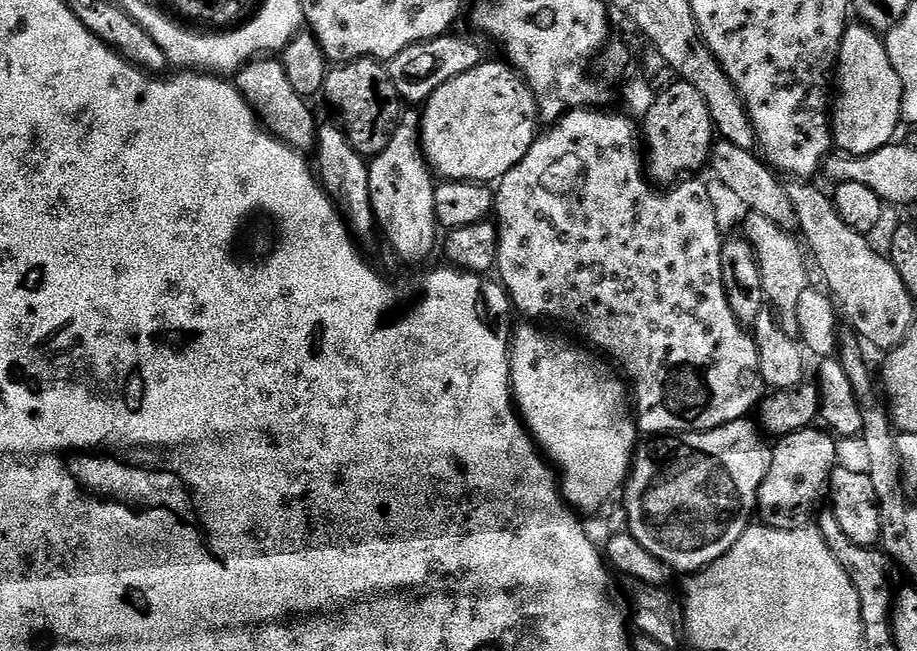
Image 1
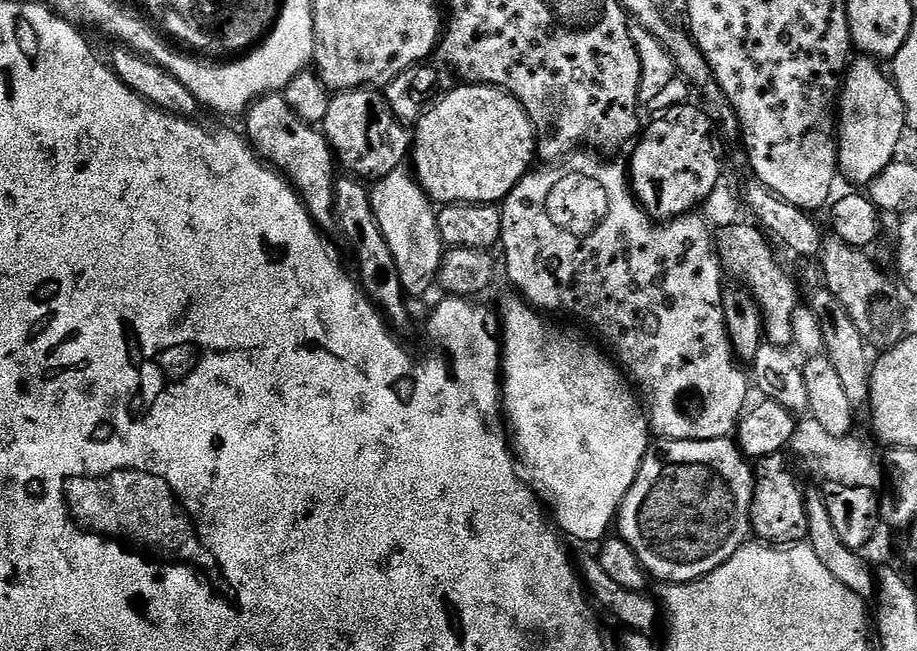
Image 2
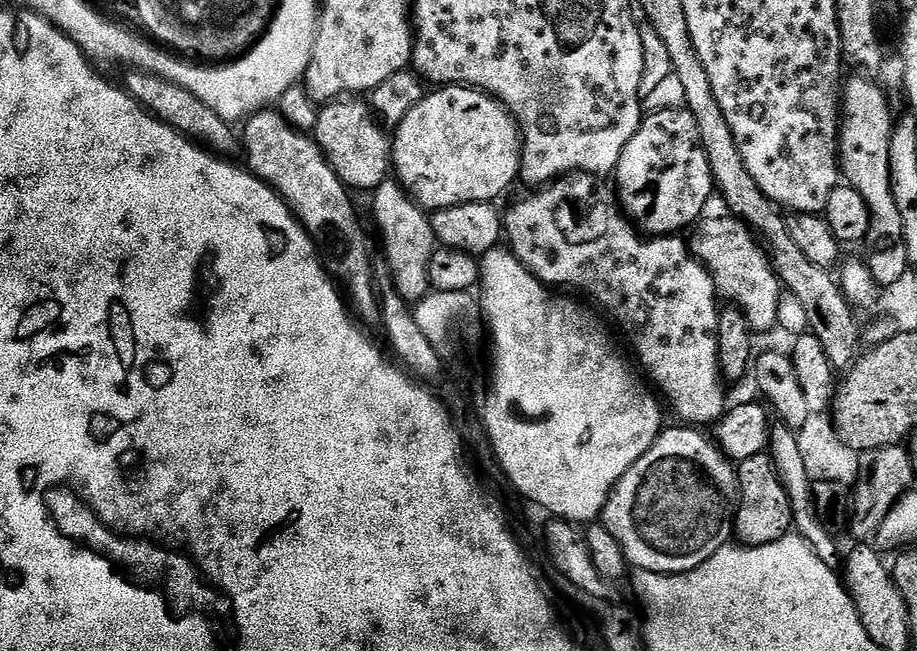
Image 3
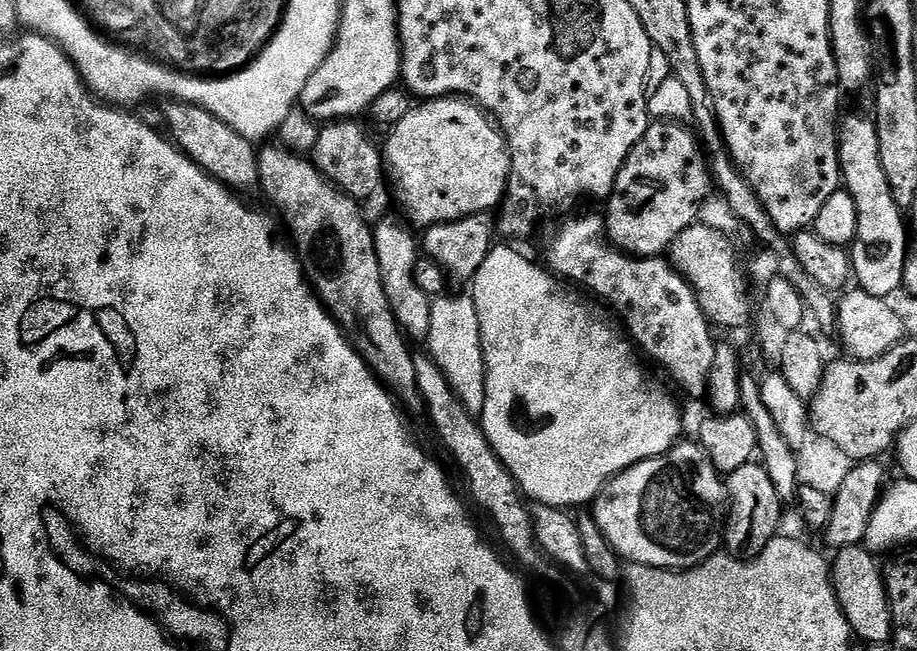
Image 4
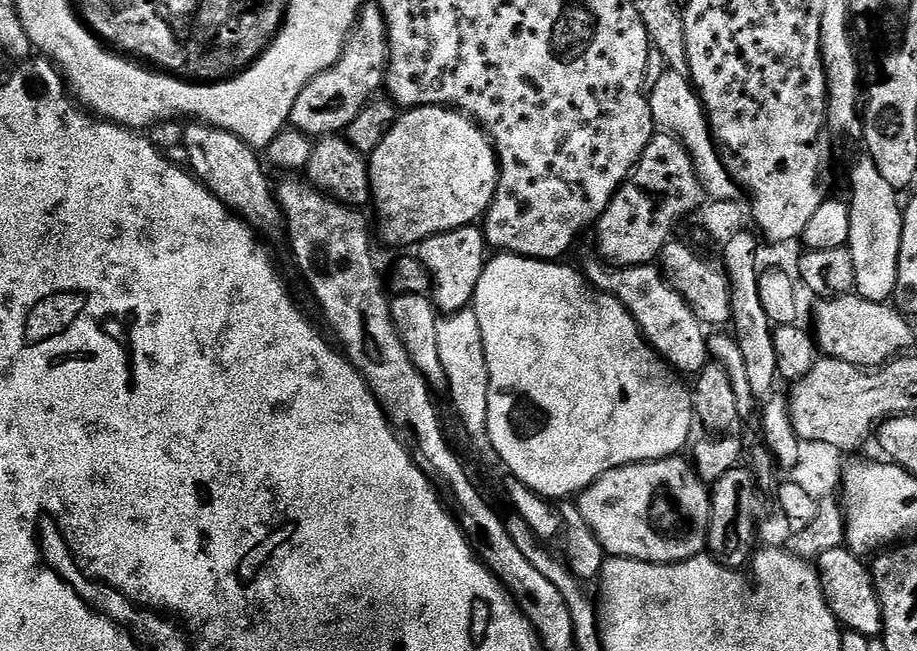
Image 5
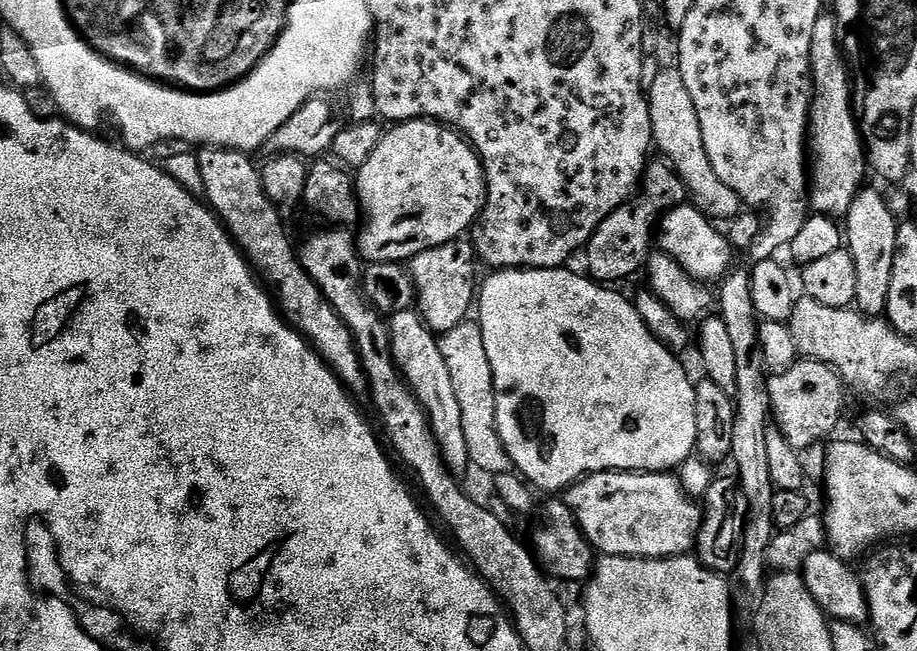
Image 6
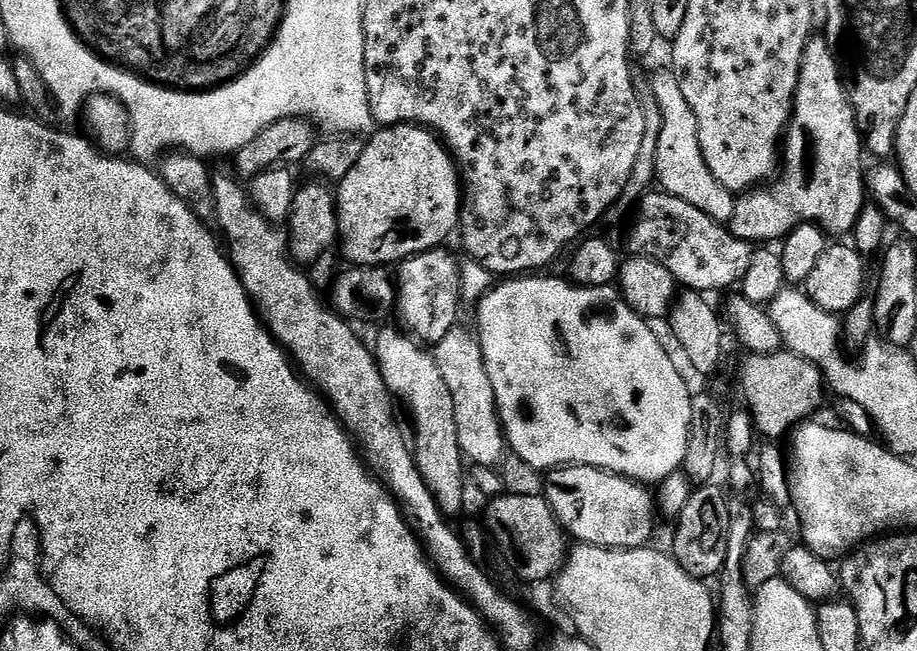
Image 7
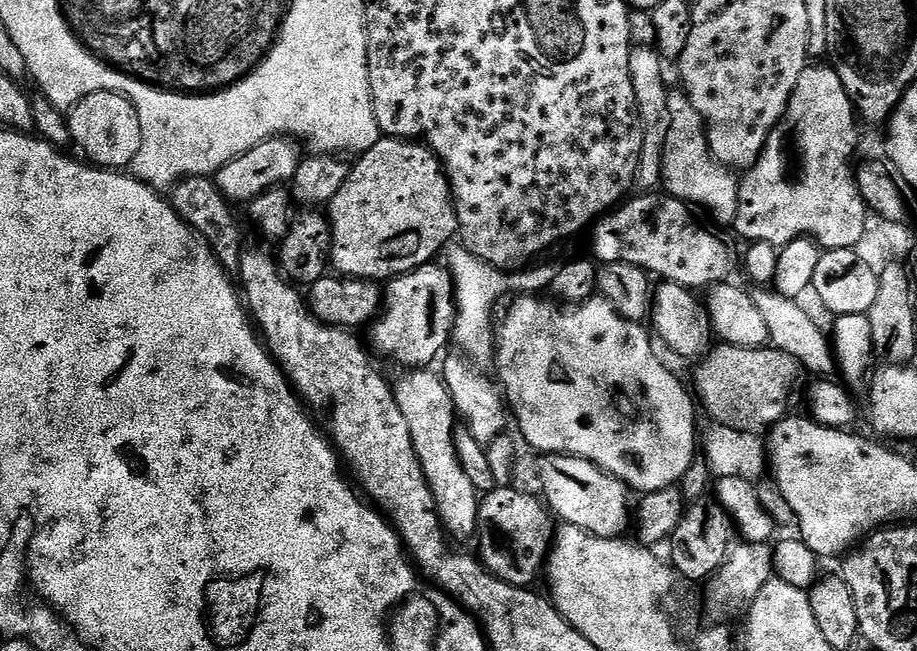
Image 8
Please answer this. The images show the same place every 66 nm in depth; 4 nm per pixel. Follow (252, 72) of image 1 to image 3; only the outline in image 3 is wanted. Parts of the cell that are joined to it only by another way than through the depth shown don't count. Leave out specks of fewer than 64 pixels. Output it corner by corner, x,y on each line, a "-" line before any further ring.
279,110
255,112
242,128
242,152
248,155
246,167
265,180
300,219
308,235
316,241
325,268
346,293
346,303
361,325
379,325
380,298
374,279
374,259
360,216
352,205
353,193
334,174
315,139
298,131

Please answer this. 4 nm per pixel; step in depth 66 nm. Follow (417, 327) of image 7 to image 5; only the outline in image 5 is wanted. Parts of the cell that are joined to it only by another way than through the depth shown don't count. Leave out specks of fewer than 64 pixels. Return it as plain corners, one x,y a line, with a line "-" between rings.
467,224
449,232
439,232
418,246
418,259
426,266
432,279
430,299
441,313
449,314
467,309
476,293
478,278
486,263
483,231
476,224

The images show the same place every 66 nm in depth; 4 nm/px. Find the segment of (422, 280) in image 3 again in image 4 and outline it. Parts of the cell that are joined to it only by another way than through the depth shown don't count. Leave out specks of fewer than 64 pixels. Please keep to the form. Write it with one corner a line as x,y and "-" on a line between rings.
384,220
380,225
375,225
378,266
382,270
382,286
386,290
386,298
390,298
390,310
394,310
394,318
400,324
400,329
409,341
424,342
427,341
430,330
432,300
416,281
416,262
422,256
417,233
415,236
411,232
413,229
407,223
404,224
399,224
396,220

